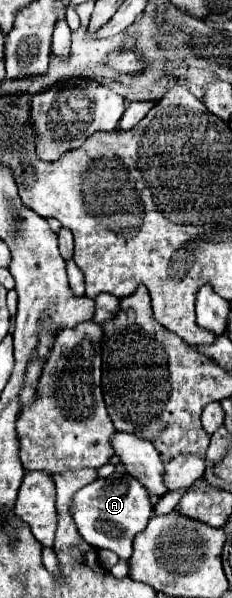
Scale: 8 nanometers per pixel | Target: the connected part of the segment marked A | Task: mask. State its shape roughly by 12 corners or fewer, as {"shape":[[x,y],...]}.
{"shape":[[127,473],[77,491],[71,513],[81,537],[119,555],[125,577],[133,537],[153,503]]}

